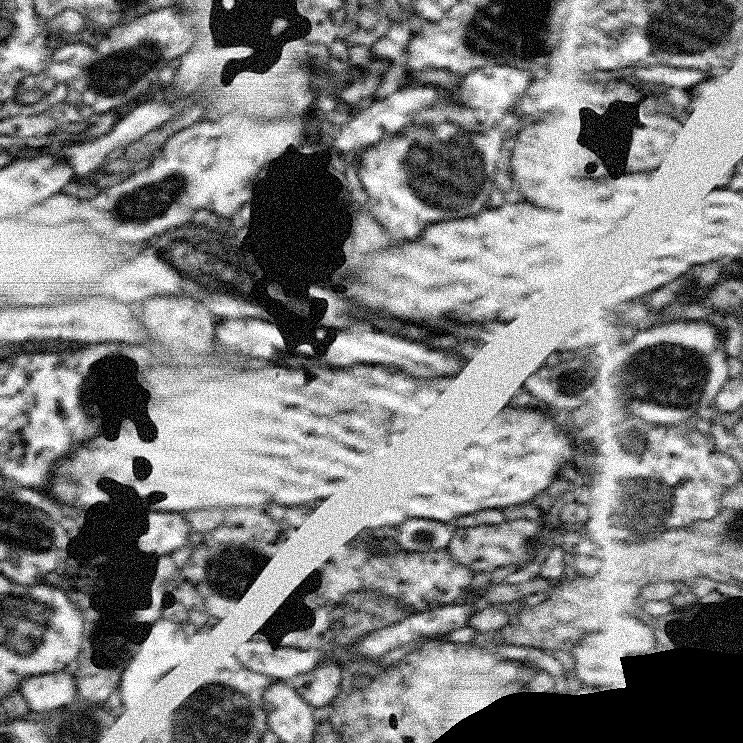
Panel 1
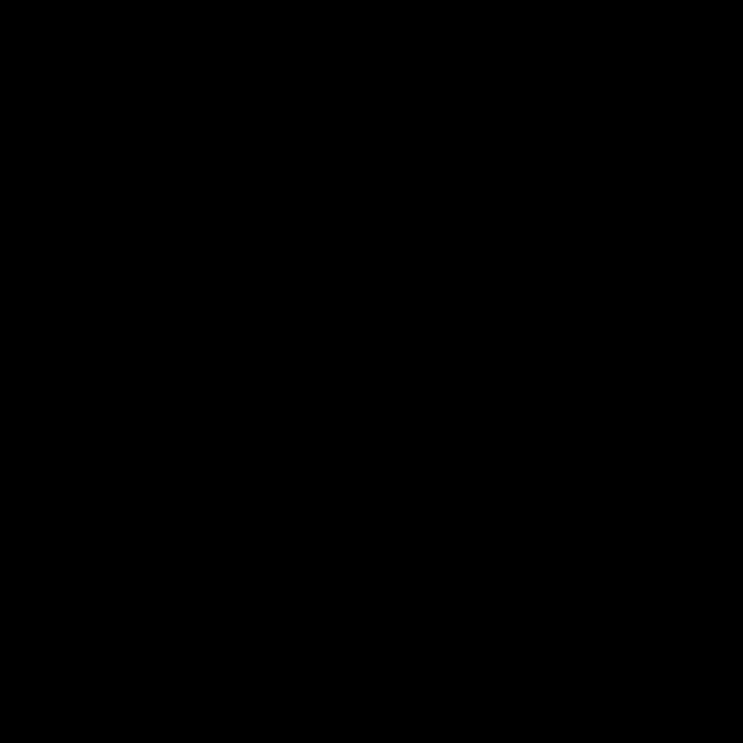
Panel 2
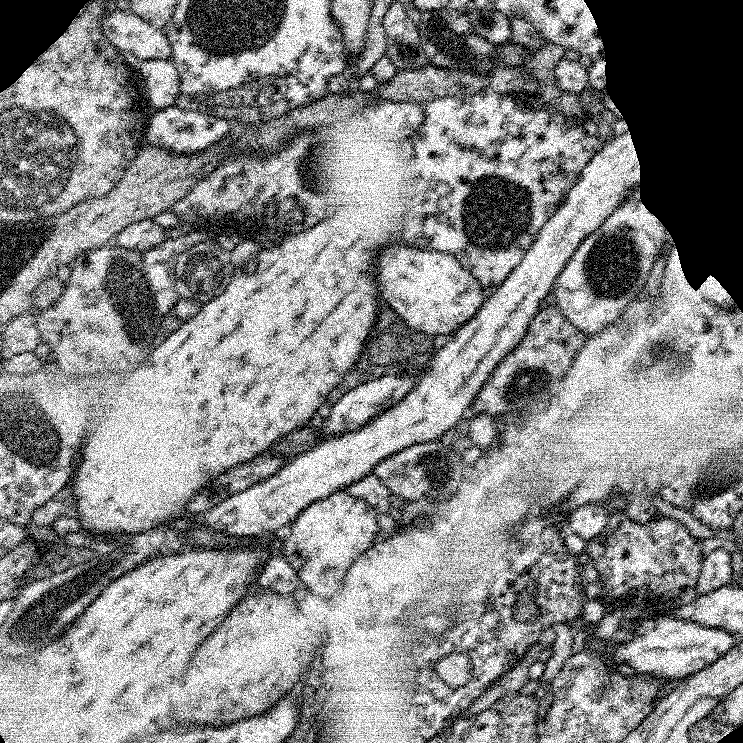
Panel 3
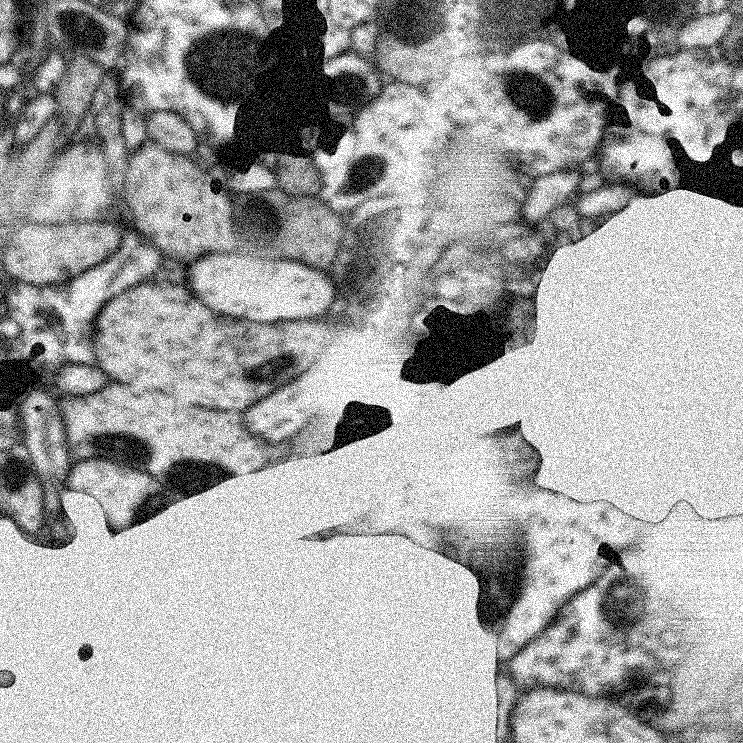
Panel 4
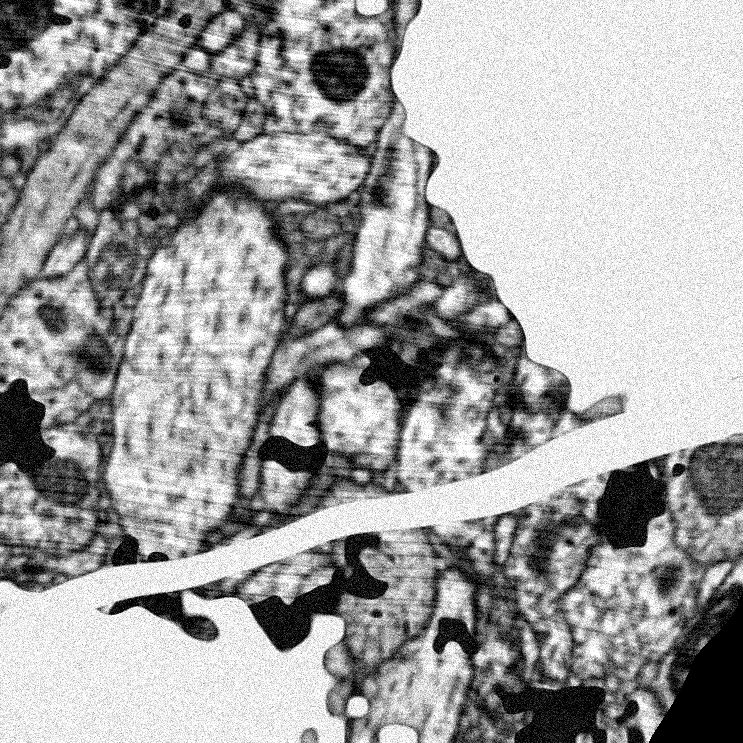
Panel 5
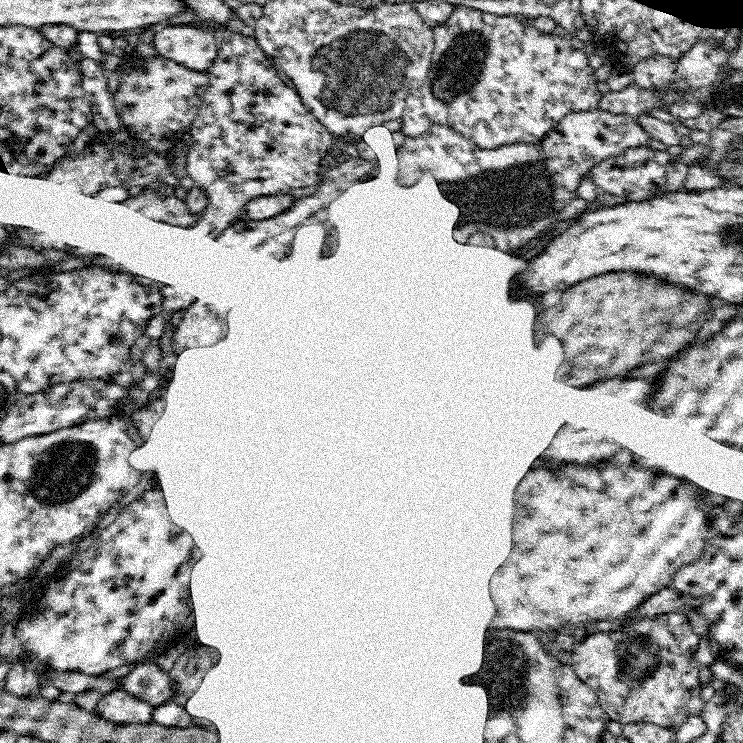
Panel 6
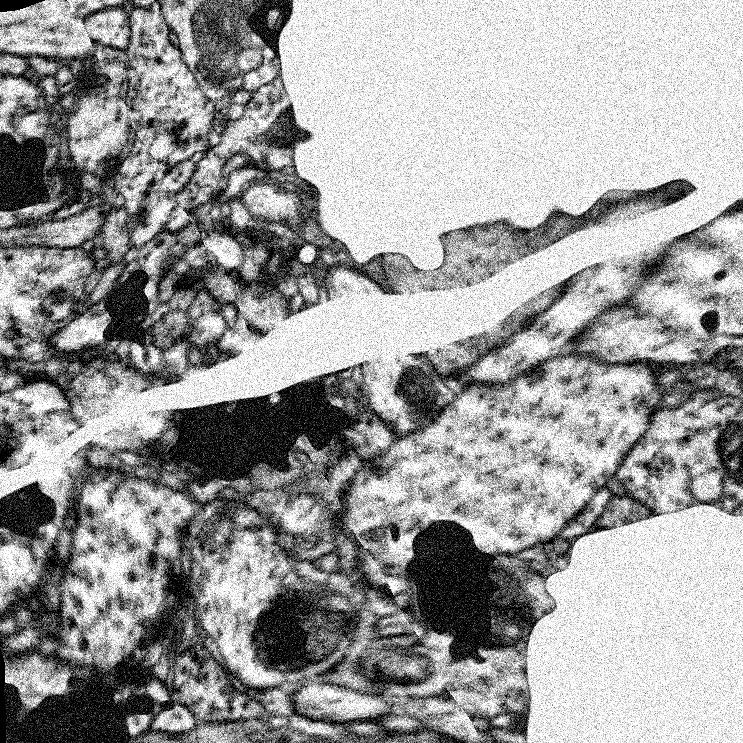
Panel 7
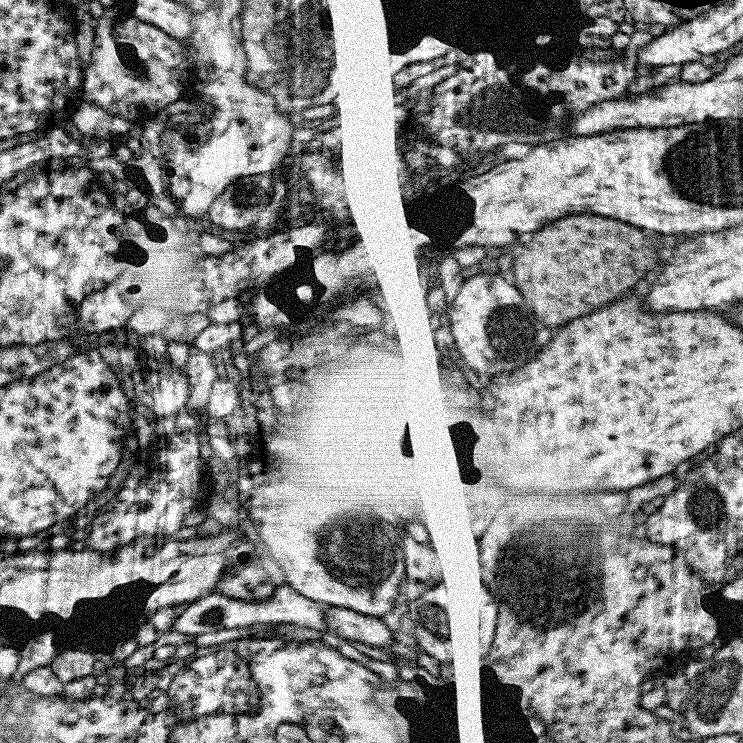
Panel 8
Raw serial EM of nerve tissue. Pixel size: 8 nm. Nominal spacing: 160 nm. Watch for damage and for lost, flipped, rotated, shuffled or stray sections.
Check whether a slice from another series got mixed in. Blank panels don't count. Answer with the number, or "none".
4

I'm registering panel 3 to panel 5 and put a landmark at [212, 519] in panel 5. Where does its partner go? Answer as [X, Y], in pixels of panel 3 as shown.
[149, 540]

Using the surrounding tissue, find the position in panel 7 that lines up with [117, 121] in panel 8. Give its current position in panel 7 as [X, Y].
[82, 172]

